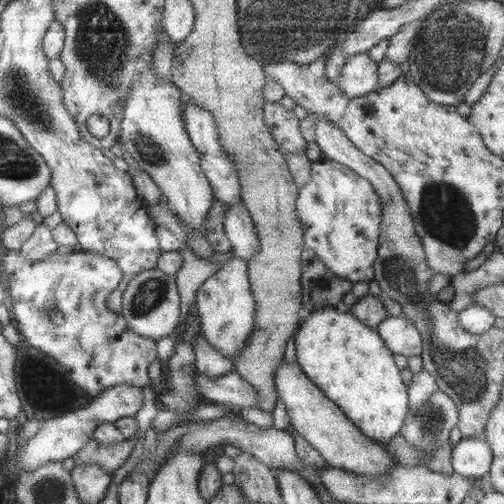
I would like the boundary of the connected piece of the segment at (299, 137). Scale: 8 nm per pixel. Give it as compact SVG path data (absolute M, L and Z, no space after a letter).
M266 102L265 121L277 141L277 147L289 160L291 153L305 153L308 140L301 131L301 121L291 108L275 102Z

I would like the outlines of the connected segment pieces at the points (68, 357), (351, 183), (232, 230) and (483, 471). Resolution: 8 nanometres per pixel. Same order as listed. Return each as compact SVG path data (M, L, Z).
M5 249L3 253L4 281L10 291L9 305L13 309L14 325L33 349L41 350L63 364L75 384L92 398L117 385L149 385L150 365L159 358L157 342L137 334L122 313L109 309L109 297L124 277L124 270L117 260L82 249L41 261L25 258L21 249Z
M321 155L312 163L311 181L303 185L297 203L297 212L304 224L306 248L313 248L317 256L341 278L354 283L372 281L376 278L375 261L381 244L381 224L383 224L383 201L371 181L359 176L351 167L335 162Z
M243 199L229 204L225 230L232 242L234 255L247 262L257 257L257 251L261 251L261 236L257 234L257 224Z
M462 437L454 446L454 470L467 479L488 478L494 460L491 444L481 438Z

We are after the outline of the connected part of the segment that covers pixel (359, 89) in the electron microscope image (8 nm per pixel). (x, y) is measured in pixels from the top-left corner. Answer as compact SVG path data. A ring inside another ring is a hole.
M367 52L347 59L337 83L349 98L361 98L379 89L380 80L379 63Z

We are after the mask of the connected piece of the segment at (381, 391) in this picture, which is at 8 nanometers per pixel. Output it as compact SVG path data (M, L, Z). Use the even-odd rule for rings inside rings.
M328 305L320 307L315 312L305 313L295 337L297 362L303 371L369 438L388 445L399 435L403 424L411 417L409 386L403 379L402 370L395 364L394 353L377 329L361 322L360 318L347 308Z

